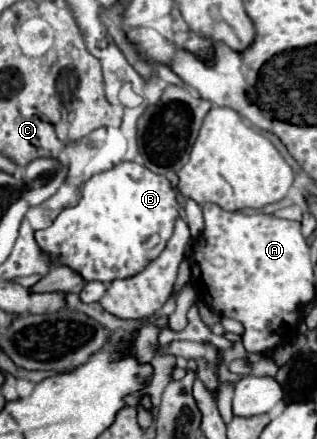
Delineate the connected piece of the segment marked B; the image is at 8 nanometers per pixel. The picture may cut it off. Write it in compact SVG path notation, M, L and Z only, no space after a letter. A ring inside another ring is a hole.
M123 162L85 182L79 204L63 210L49 228L35 232L35 238L45 252L59 256L61 264L81 272L87 282L113 282L133 276L163 252L177 216L177 192L169 180L137 162ZM151 238L155 242L149 246Z

